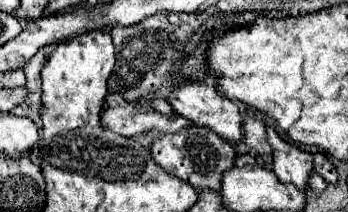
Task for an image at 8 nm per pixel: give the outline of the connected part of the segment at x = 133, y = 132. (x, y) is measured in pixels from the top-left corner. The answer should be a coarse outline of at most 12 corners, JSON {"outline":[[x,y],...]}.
{"outline":[[150,105],[108,107],[102,125],[124,137],[194,127]]}

